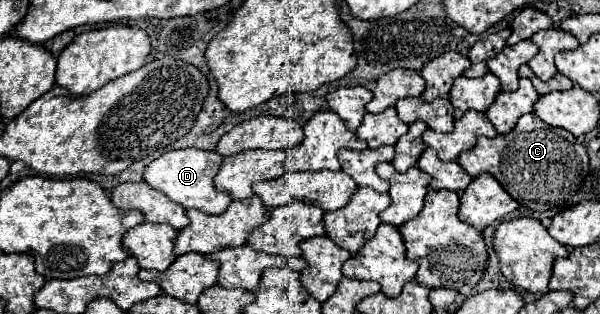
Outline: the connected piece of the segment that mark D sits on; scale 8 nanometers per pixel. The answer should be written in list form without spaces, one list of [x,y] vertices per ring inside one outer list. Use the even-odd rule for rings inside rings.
[[[184,148],[184,150],[166,152],[146,166],[144,180],[152,188],[164,192],[176,204],[184,206],[186,210],[196,208],[204,214],[206,212],[208,214],[222,214],[232,202],[232,196],[228,192],[220,192],[214,186],[214,176],[218,174],[222,160],[224,158],[218,152],[206,152],[206,150],[198,150],[198,148]]]

